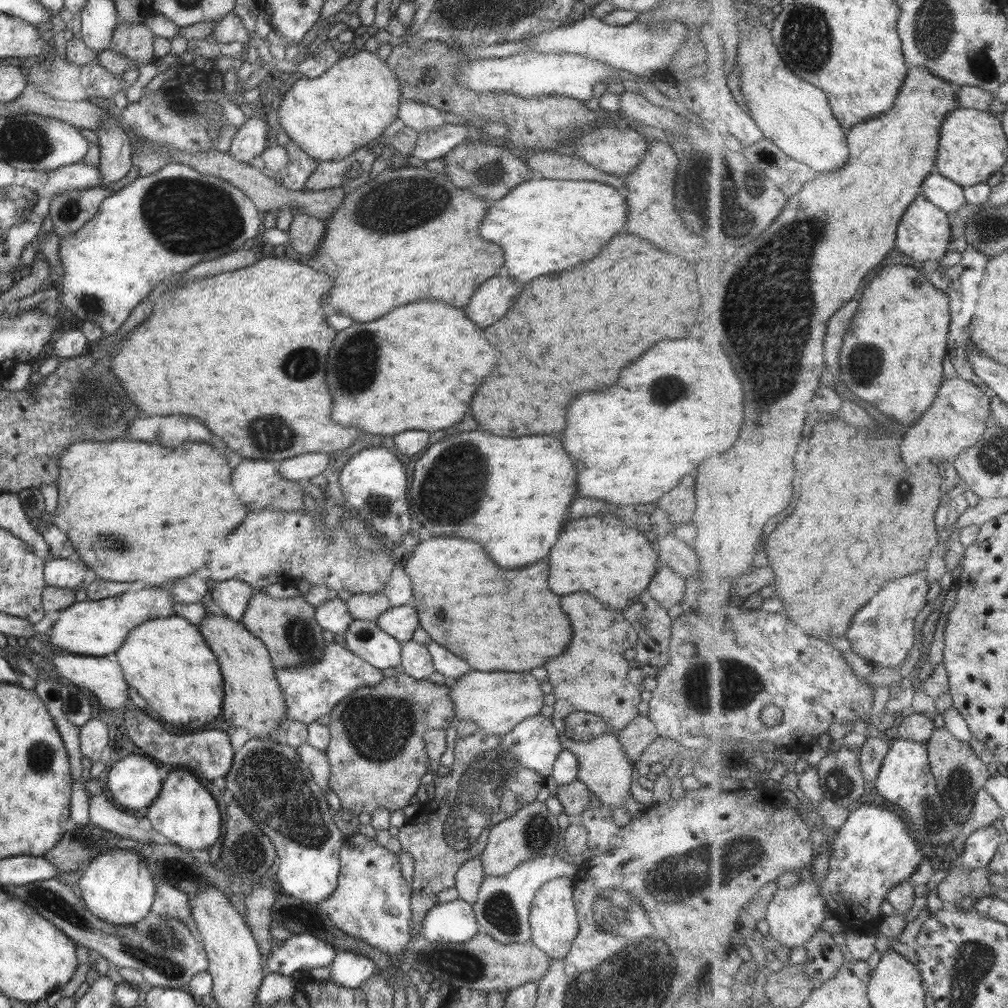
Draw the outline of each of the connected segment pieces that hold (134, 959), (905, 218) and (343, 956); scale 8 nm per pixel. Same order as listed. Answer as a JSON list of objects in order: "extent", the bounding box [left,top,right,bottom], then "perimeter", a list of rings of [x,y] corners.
[{"extent":[3,877,208,990],"perimeter":[[[53,877],[15,887],[3,887],[5,892],[26,903],[45,920],[54,924],[73,944],[95,950],[102,958],[121,968],[132,968],[141,973],[151,987],[184,990],[190,978],[207,970],[208,960],[204,948],[191,934],[187,925],[174,918],[163,918],[149,911],[135,924],[109,924],[93,916],[85,903]]]},{"extent":[896,193,953,263],"perimeter":[[[921,193],[904,212],[898,224],[896,247],[905,255],[911,257],[916,263],[927,261],[940,261],[953,245],[953,228],[949,222],[948,212],[939,208]]]},{"extent":[329,951,377,988],"perimeter":[[[336,951],[329,968],[329,980],[341,988],[360,988],[360,984],[377,973],[375,963],[369,957],[349,951]]]}]

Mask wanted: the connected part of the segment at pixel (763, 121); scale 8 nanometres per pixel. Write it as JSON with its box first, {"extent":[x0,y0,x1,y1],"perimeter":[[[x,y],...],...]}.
{"extent":[737,16,851,173],"perimeter":[[[751,16],[751,19],[755,21],[754,27],[747,34],[740,34],[737,57],[748,113],[764,136],[789,156],[808,164],[818,173],[840,169],[848,163],[851,151],[845,129],[834,115],[828,96],[822,88],[797,76],[777,51],[772,31],[762,25],[759,18]]]}

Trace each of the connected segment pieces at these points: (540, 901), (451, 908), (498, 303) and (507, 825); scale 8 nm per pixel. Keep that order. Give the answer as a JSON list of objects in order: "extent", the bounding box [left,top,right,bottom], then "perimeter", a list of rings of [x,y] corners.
[{"extent":[529,877,578,960],"perimeter":[[[569,877],[549,880],[535,891],[529,907],[530,941],[551,960],[563,958],[569,952],[571,941],[578,933],[572,885]]]},{"extent":[420,898,479,943],"perimeter":[[[458,898],[435,903],[425,913],[420,928],[425,940],[435,943],[462,943],[479,932],[471,905]]]},{"extent":[463,274,517,328],"perimeter":[[[497,274],[479,285],[463,312],[475,326],[485,328],[489,324],[495,324],[505,314],[515,294],[517,290],[511,280]]]},{"extent":[478,800,560,876],"perimeter":[[[535,800],[524,804],[513,813],[513,816],[505,817],[501,822],[491,827],[485,849],[478,856],[484,874],[503,876],[525,860],[556,855],[555,844],[560,839],[560,832],[556,816],[547,811],[544,802]]]}]

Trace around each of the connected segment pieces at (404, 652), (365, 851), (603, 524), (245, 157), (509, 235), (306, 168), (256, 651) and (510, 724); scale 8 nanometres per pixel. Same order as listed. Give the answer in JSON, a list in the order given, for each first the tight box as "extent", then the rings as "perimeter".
[{"extent":[400,640,434,680],"perimeter":[[[412,640],[401,643],[400,664],[404,673],[415,680],[427,680],[429,674],[434,671],[425,645],[417,644]]]},{"extent":[316,832,411,958],"perimeter":[[[355,832],[341,845],[336,879],[333,892],[316,902],[318,911],[347,936],[358,938],[390,958],[401,956],[411,938],[411,888],[401,877],[397,856],[373,839]]]},{"extent":[549,512,658,610],"perimeter":[[[599,512],[563,526],[557,542],[549,550],[549,590],[559,596],[589,592],[609,608],[621,610],[646,590],[657,562],[658,556],[639,532],[625,528],[617,516]]]},{"extent":[227,117,266,164],"perimeter":[[[251,117],[238,128],[230,140],[227,154],[237,162],[248,164],[266,149],[265,120]]]},{"extent":[479,177,626,282],"perimeter":[[[533,177],[513,185],[486,210],[479,223],[479,237],[500,246],[507,276],[521,282],[589,260],[626,221],[625,191],[590,180]]]},{"extent":[275,140,318,191],"perimeter":[[[292,140],[285,148],[288,163],[283,170],[276,172],[275,182],[292,191],[302,190],[305,179],[316,169],[318,161],[307,156]]]},{"extent":[196,614,285,740],"perimeter":[[[205,614],[196,624],[196,629],[215,654],[217,666],[221,670],[225,698],[219,721],[227,729],[240,727],[246,730],[251,740],[272,740],[270,732],[276,735],[276,730],[282,728],[285,705],[278,682],[274,679],[274,668],[265,645],[245,630],[240,622],[225,615]]]},{"extent":[448,672,543,736],"perimeter":[[[466,672],[448,683],[448,699],[455,711],[454,719],[471,721],[477,729],[487,735],[503,736],[531,716],[535,716],[543,707],[543,692],[535,678],[527,672],[509,674],[509,672]]]}]

